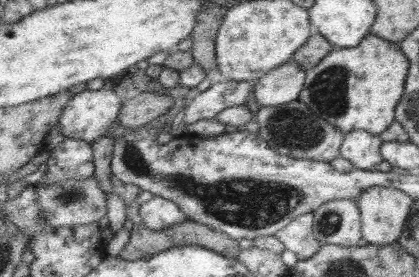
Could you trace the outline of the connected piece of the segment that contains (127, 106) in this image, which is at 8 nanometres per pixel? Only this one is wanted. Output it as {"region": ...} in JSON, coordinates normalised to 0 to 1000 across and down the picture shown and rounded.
{"region":[[[339,332],[296,368],[289,440],[301,462],[329,466],[372,437],[420,379],[420,354],[399,336]]]}

